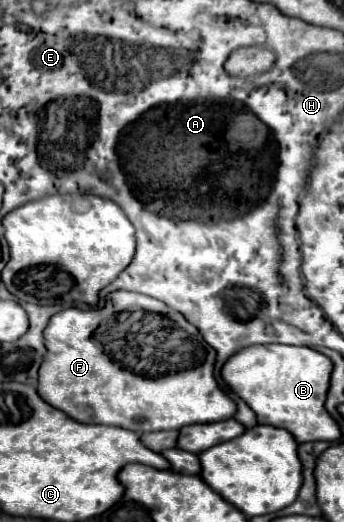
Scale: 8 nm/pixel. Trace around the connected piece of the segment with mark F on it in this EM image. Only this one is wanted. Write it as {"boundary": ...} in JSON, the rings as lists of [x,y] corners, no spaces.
{"boundary":[[[112,292],[108,294],[108,302],[104,308],[96,310],[80,310],[80,308],[66,308],[50,318],[50,324],[46,326],[44,332],[46,340],[46,360],[42,360],[42,368],[38,370],[38,394],[42,400],[46,400],[50,406],[62,410],[70,418],[86,424],[104,424],[104,426],[120,426],[126,430],[134,432],[154,432],[154,430],[180,430],[182,426],[188,424],[204,424],[204,422],[218,422],[218,420],[228,420],[236,412],[236,404],[222,392],[218,382],[214,380],[214,358],[216,352],[202,340],[200,332],[196,326],[192,326],[180,312],[170,310],[164,302],[158,302],[150,296],[144,294],[134,294],[134,292]]]}

